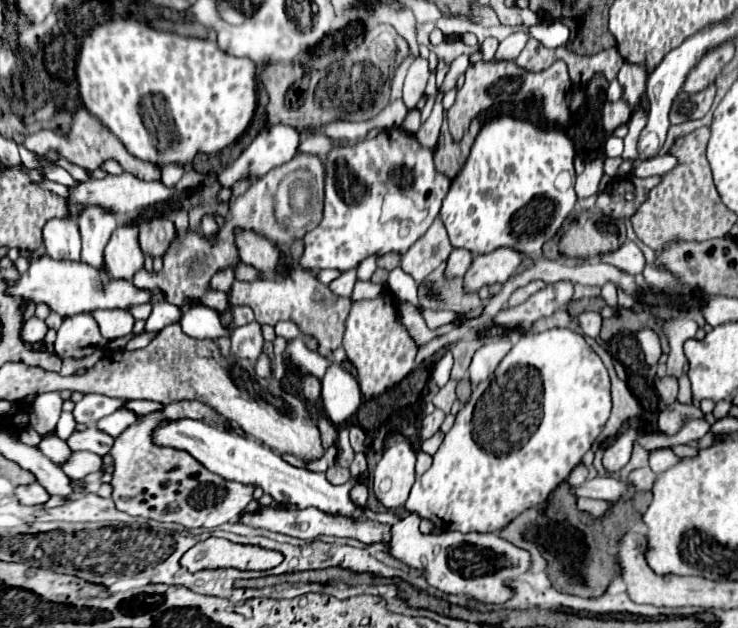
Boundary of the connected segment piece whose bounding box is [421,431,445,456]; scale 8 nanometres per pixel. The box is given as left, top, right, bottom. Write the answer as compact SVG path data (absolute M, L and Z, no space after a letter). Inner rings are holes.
M438 431L430 439L421 442L421 450L433 456L443 442L444 436L445 434L442 431Z

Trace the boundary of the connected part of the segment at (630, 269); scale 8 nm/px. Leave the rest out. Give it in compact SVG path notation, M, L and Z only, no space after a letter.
M625 241L617 251L611 251L611 253L605 253L605 255L599 255L595 259L575 259L575 263L585 263L585 261L597 261L597 263L609 263L609 265L615 265L631 275L635 273L641 273L643 267L645 267L645 259L643 259L643 253L639 251L639 247L633 243L633 241Z

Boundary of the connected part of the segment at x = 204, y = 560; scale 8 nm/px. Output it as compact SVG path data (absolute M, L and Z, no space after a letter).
M217 537L199 541L181 557L181 565L189 571L221 569L221 567L267 571L277 567L281 561L283 555L279 551L263 549L259 545L237 545Z

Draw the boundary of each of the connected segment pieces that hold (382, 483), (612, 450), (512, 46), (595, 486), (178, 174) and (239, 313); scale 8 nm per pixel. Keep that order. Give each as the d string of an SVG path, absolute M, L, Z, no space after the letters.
M389 435L385 451L375 467L375 495L387 507L405 503L415 483L415 451L403 435Z
M627 429L625 433L621 433L619 439L617 439L609 449L605 449L603 467L605 467L609 473L621 471L621 467L625 467L627 461L631 459L635 441L637 441L637 429Z
M517 31L517 33L509 35L507 39L501 41L495 59L505 59L505 61L509 61L509 59L517 59L517 55L523 51L523 47L525 47L527 41L529 41L529 35L523 33L523 31Z
M595 477L595 479L585 479L583 483L579 481L569 481L571 485L571 493L575 497L591 497L591 499L607 499L607 501L615 501L621 495L625 495L629 491L629 483L627 481L617 481L611 477Z
M169 163L169 165L159 167L159 169L161 169L161 181L165 185L175 185L183 177L183 173L185 173L185 165L181 165L181 163L177 163L177 165Z
M233 307L233 313L235 313L235 321L233 321L233 327L241 327L241 325L247 325L251 323L255 317L253 317L253 311L249 307Z

